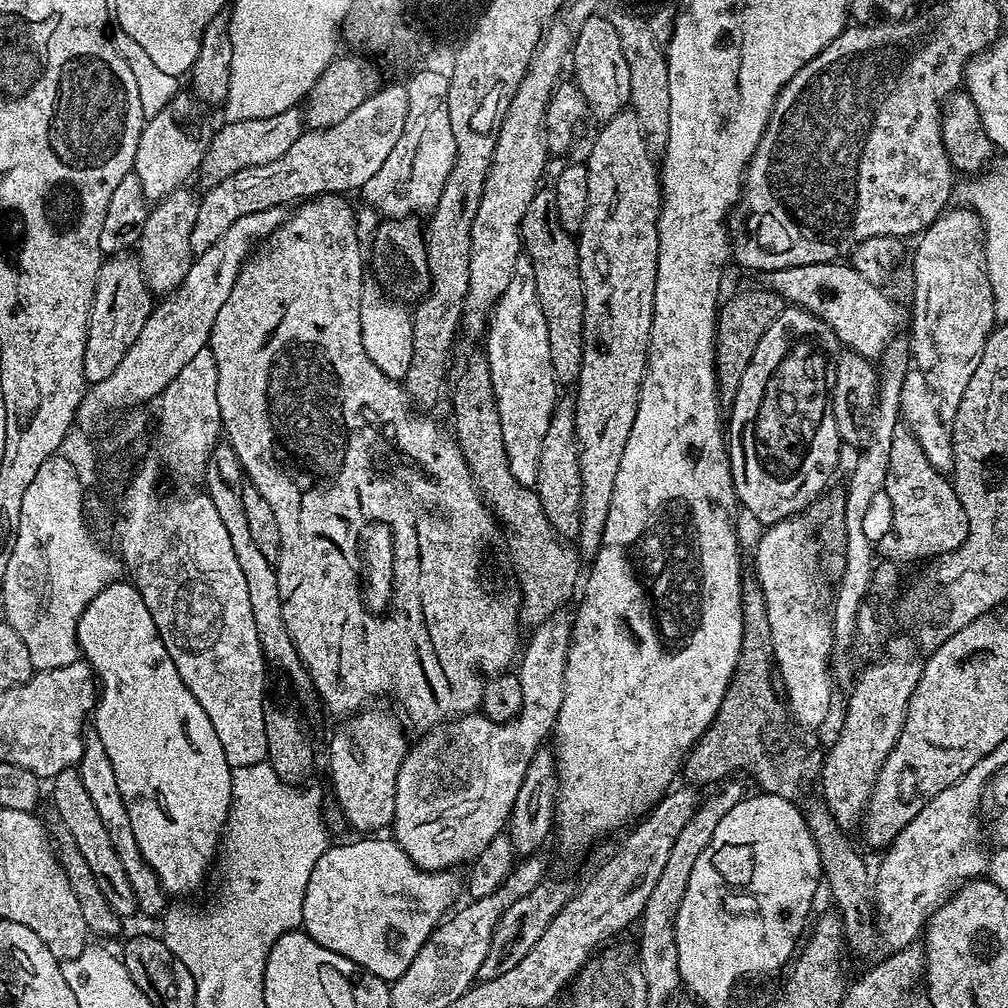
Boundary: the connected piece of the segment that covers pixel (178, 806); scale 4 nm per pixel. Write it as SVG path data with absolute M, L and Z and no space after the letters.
M115 582L108 584L92 599L90 606L82 614L78 622L78 642L83 659L88 661L98 681L98 699L94 709L95 735L102 738L102 746L106 746L106 754L110 754L110 762L114 765L114 778L118 778L118 790L122 790L122 802L130 814L130 826L134 826L134 842L138 842L138 850L142 850L142 858L158 874L165 893L192 892L204 880L208 867L213 867L222 844L224 825L228 823L228 811L232 805L232 770L226 762L226 750L222 750L222 742L218 742L218 734L214 734L214 726L210 718L206 718L206 710L198 706L198 698L190 694L188 687L178 678L178 670L174 670L174 662L170 662L170 654L166 654L166 646L154 626L154 618L150 618L150 610L146 610L146 602L142 602L142 594L131 582Z

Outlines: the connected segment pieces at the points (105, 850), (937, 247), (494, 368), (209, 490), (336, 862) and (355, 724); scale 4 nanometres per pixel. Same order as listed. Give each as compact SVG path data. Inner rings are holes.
M67 768L60 772L51 781L52 804L56 807L59 823L70 830L74 843L78 845L78 851L82 858L86 858L90 870L94 873L94 882L98 882L98 890L106 894L106 902L121 916L137 915L138 909L134 890L130 886L130 878L126 878L126 870L122 868L122 861L118 859L118 850L114 850L114 842L110 842L110 834L106 831L106 825L102 823L102 817L98 810L94 810L94 802L90 802L90 793L86 786L82 786L82 778L76 768Z
M967 206L949 207L935 220L929 228L921 232L918 239L915 241L916 253L912 256L912 316L910 312L910 324L912 320L912 356L916 359L915 367L923 372L926 382L932 388L932 392L936 395L936 399L940 406L940 414L945 418L950 418L958 410L958 402L962 402L962 394L966 394L966 386L970 382L971 376L974 375L974 370L978 370L978 362L982 362L982 354L984 347L988 341L988 335L992 333L993 328L997 327L996 319L996 303L994 302L994 294L990 286L990 278L986 270L986 264L989 259L986 255L986 243L984 240L985 228L980 223L980 216L973 212Z
M523 254L516 259L516 273L510 278L510 286L506 286L506 290L492 308L486 329L487 336L488 369L496 395L498 422L502 424L502 442L506 444L506 462L510 462L510 474L514 474L515 480L530 488L538 478L538 454L542 454L542 438L546 438L546 430L550 430L550 418L558 403L558 381L552 375L550 334L546 330L546 318L542 318L542 306L538 306L534 266Z
M220 442L206 462L202 479L203 491L214 502L214 510L222 518L223 525L230 533L230 543L234 545L234 555L238 557L238 566L246 578L246 591L250 594L250 611L254 614L254 626L258 630L258 642L264 651L264 659L269 665L277 664L292 679L296 692L300 696L313 695L312 679L300 661L298 650L286 630L286 622L282 622L282 598L278 598L278 578L273 561L267 560L258 550L250 535L246 523L246 509L242 506L242 486L246 482L242 475L240 459L232 445Z
M356 838L360 840L352 840L349 844L333 843L322 854L322 858L318 858L318 862L314 862L314 870L310 872L310 882L306 884L306 898L302 902L302 918L304 923L302 930L314 942L318 942L318 946L326 946L326 950L334 950L341 952L346 958L350 958L350 962L354 962L364 971L374 974L378 978L386 981L397 980L402 978L402 974L406 974L410 962L414 961L414 956L418 954L418 950L422 948L422 944L430 938L430 934L438 927L442 920L449 915L451 904L459 898L460 892L462 896L462 880L455 875L452 870L442 872L426 872L423 868L419 868L406 854L406 850L402 850L395 839L380 840L384 838Z
M376 706L349 715L328 744L328 776L336 795L335 805L342 810L345 825L357 828L360 834L380 834L391 825L398 770L410 747L400 725L401 717L384 708L372 707Z

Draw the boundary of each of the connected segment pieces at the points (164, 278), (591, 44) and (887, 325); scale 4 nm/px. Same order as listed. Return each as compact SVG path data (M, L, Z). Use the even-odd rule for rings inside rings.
M187 187L175 188L166 198L155 201L149 207L148 217L142 226L138 245L140 269L146 286L154 294L167 294L186 278L194 253L190 246L190 230L194 230L194 218L198 218L197 193L187 192Z
M588 14L583 17L585 20L581 22L580 29L576 30L574 32L574 43L571 45L571 51L570 51L570 68L572 64L572 72L576 77L574 77L574 83L576 88L579 90L579 92L582 94L582 98L585 99L585 101L588 103L588 110L589 113L593 117L597 116L597 121L603 122L608 120L612 116L618 115L620 112L625 111L629 107L630 104L630 73L629 73L629 67L626 66L626 59L625 55L622 54L621 51L621 43L618 42L618 35L617 31L614 30L610 22L607 20L606 16L604 14Z
M818 262L810 266L790 266L786 270L774 270L765 272L762 276L763 283L770 290L774 290L789 305L804 308L808 312L813 312L818 318L825 320L834 330L837 341L845 349L857 352L859 356L873 362L879 361L879 356L883 354L884 347L896 336L896 331L900 328L900 323L905 323L906 316L900 313L900 308L884 293L885 289L878 284L866 282L858 270L852 268L848 262Z

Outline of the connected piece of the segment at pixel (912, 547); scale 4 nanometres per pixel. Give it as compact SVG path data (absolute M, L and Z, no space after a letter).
M904 422L897 424L890 442L890 462L883 495L888 496L888 504L892 507L892 529L878 540L881 557L892 562L927 561L962 546L968 533L968 523L966 510L962 510L962 502L953 481L945 473L930 466L930 458L926 458L922 442L918 442Z

